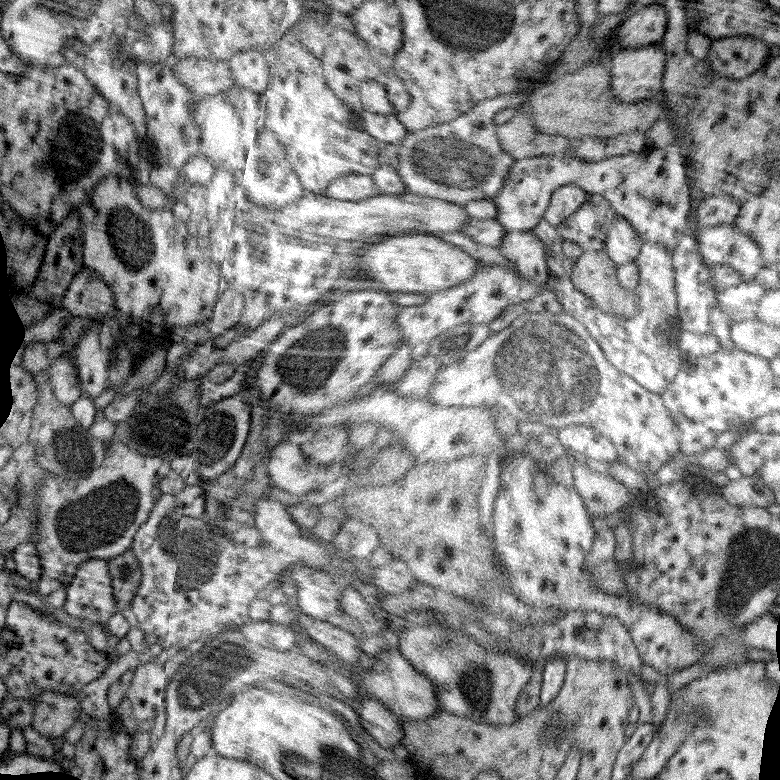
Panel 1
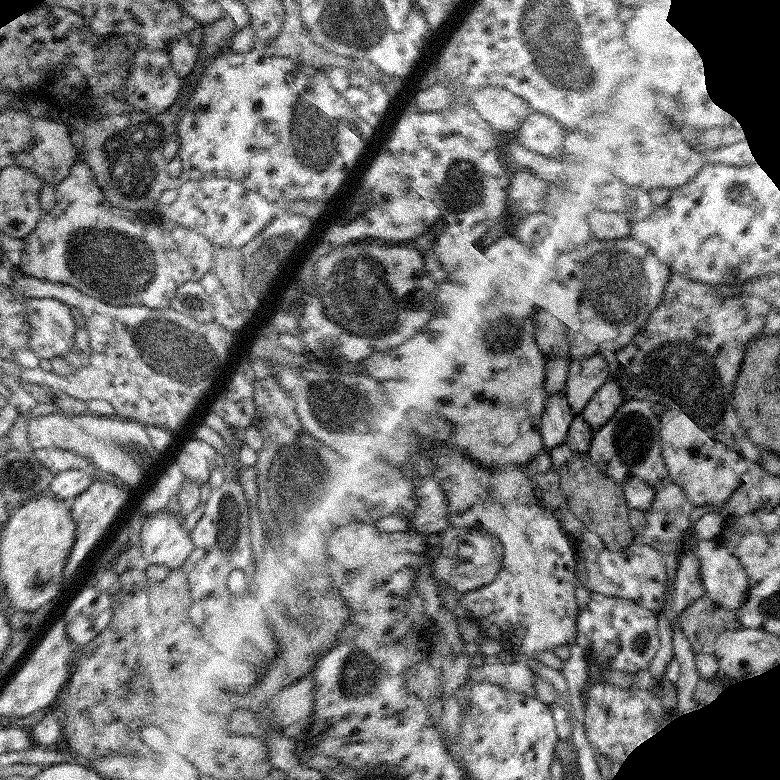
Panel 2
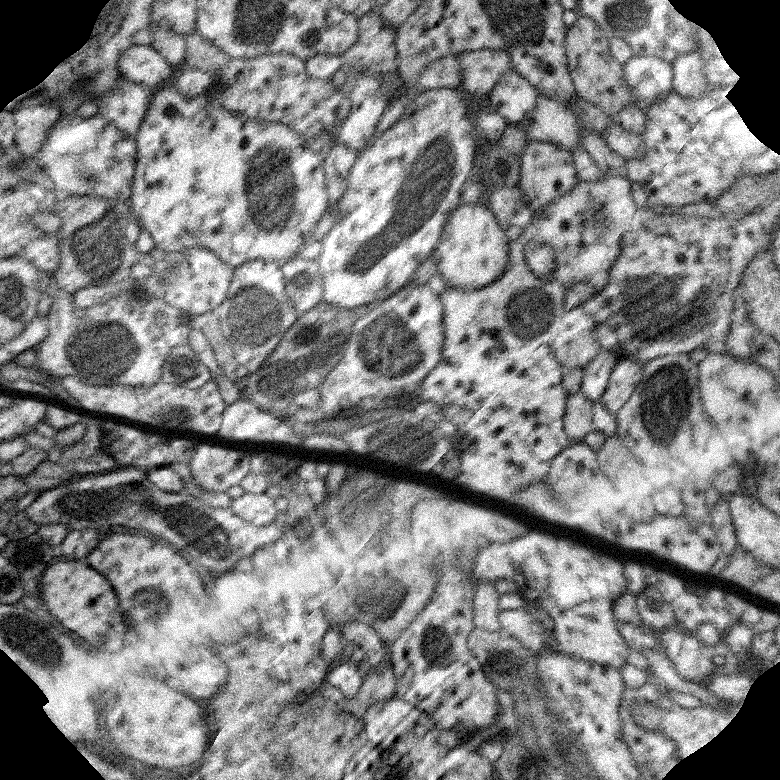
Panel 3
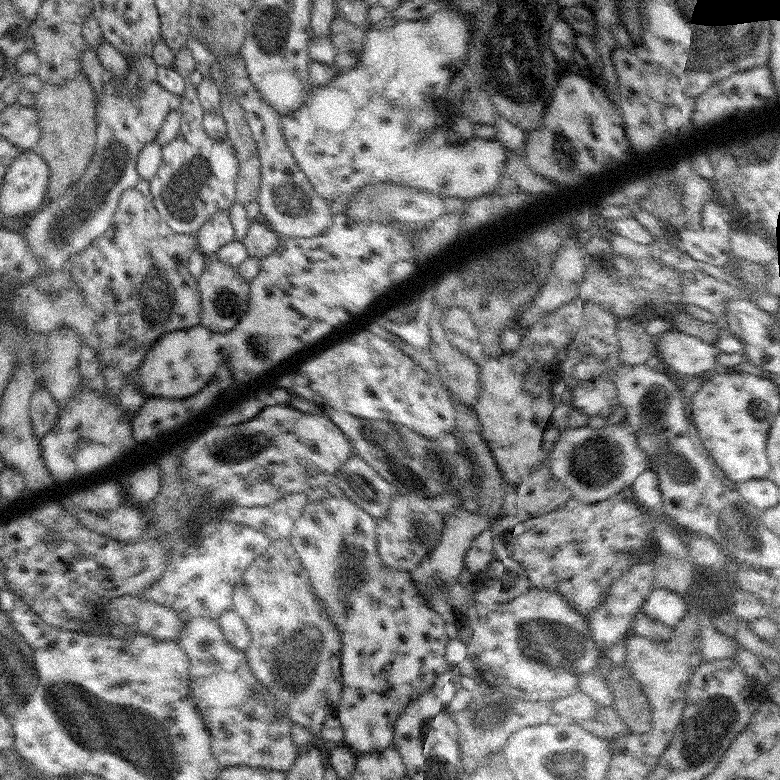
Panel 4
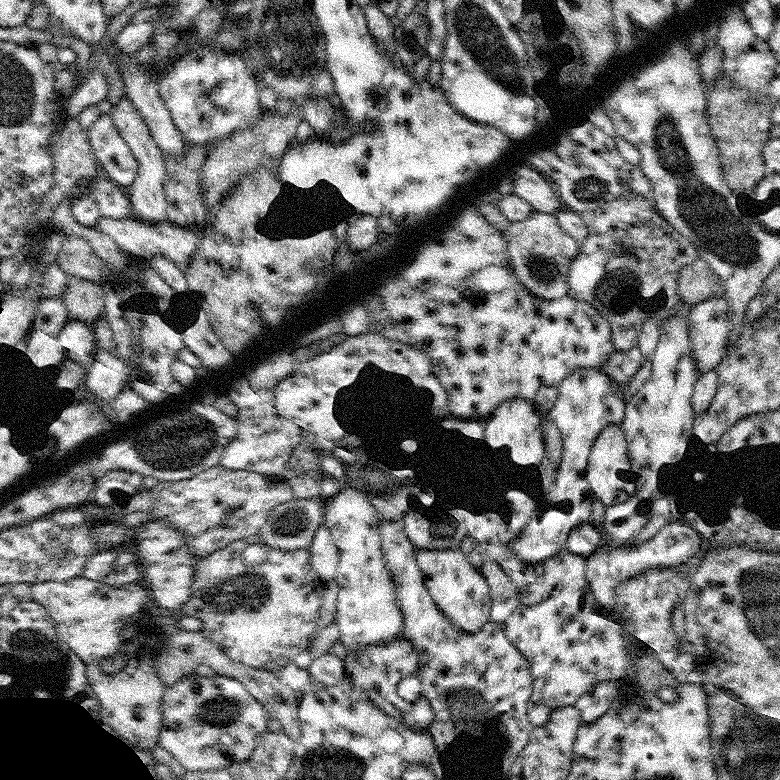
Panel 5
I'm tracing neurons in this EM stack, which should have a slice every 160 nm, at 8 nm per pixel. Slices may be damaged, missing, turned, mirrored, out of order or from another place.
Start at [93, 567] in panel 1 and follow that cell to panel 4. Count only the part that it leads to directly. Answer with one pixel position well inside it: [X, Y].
[659, 605]

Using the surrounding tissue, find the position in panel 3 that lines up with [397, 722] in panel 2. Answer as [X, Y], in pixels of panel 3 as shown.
[457, 679]

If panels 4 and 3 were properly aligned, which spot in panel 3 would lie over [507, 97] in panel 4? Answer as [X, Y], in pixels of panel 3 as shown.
[505, 644]

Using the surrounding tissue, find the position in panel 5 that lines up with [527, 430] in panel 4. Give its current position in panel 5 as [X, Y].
[262, 433]

